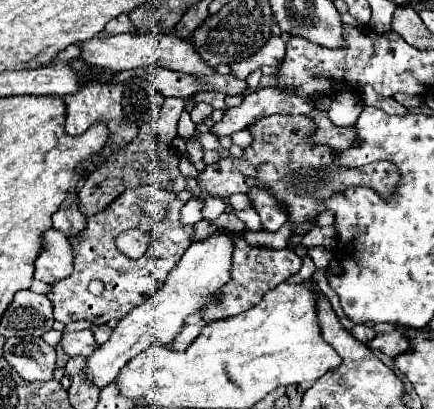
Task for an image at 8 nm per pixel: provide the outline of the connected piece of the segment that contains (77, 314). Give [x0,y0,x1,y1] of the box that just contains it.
[47,185,191,325]

